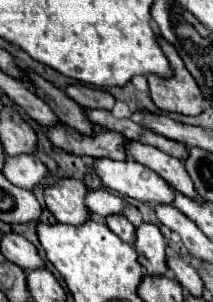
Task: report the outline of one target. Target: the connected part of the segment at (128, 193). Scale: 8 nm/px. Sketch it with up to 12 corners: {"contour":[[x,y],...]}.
{"contour":[[132,159],[92,167],[108,189],[146,205],[172,205],[162,177]]}

